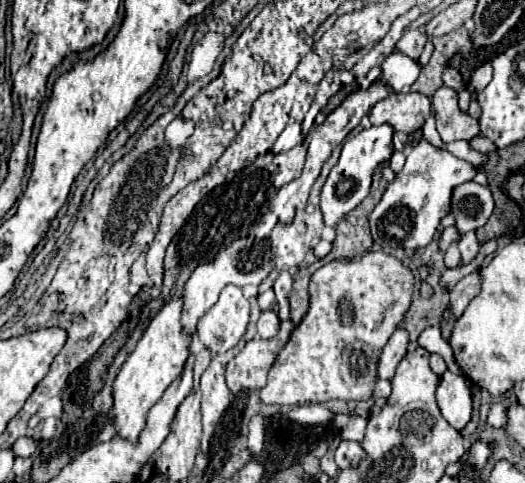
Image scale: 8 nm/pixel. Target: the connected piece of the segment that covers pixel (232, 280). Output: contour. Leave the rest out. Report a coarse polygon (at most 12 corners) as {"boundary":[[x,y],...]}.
{"boundary":[[239,238],[199,264],[183,288],[183,328],[227,284],[259,286],[275,268],[271,240]]}

